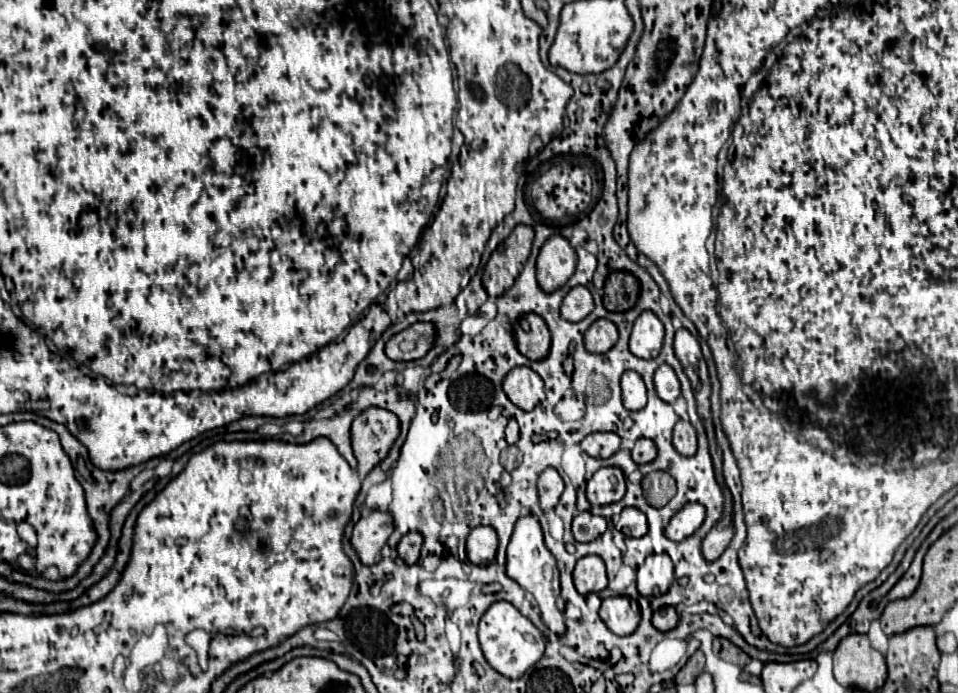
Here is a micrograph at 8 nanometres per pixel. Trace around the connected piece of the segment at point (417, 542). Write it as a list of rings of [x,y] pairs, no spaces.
[[[417,531],[407,533],[407,535],[399,541],[399,545],[397,545],[399,557],[401,557],[407,565],[417,563],[417,559],[419,559],[419,551],[421,551],[421,545],[423,545],[423,535],[421,535],[421,533],[417,533]]]

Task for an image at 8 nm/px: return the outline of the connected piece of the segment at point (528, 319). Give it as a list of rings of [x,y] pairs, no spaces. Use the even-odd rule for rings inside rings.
[[[535,313],[521,315],[517,319],[517,323],[513,325],[513,335],[517,341],[517,349],[525,357],[529,357],[533,361],[547,357],[551,337],[549,337],[549,329],[547,329],[547,323],[543,321],[543,317],[539,317]]]

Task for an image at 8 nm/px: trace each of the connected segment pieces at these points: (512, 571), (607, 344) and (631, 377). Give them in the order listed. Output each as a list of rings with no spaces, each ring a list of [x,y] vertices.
[[[533,515],[519,517],[517,523],[515,523],[515,531],[513,531],[509,547],[507,547],[507,575],[511,579],[515,579],[523,589],[527,589],[527,591],[533,593],[533,597],[535,597],[539,609],[541,609],[543,623],[555,635],[559,635],[559,637],[565,635],[567,633],[565,619],[563,619],[563,613],[555,605],[555,601],[559,597],[559,569],[555,565],[555,557],[545,547],[541,525],[539,525],[539,521]]]
[[[597,319],[585,333],[585,347],[591,353],[607,353],[619,339],[615,323],[609,319]]]
[[[625,371],[621,377],[621,389],[623,389],[623,405],[631,411],[643,409],[647,403],[645,395],[645,383],[639,373],[635,371]]]

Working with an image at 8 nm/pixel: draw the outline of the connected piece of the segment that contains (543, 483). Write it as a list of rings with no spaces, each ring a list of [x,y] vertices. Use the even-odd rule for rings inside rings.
[[[549,467],[545,469],[541,475],[539,475],[539,483],[537,483],[537,489],[539,489],[539,501],[541,501],[541,509],[547,513],[547,511],[553,511],[555,505],[559,503],[559,497],[563,493],[563,479],[559,475],[557,469]]]

